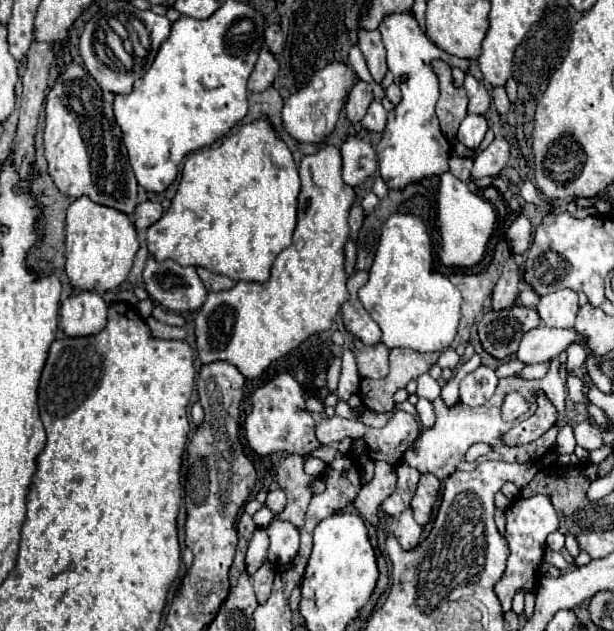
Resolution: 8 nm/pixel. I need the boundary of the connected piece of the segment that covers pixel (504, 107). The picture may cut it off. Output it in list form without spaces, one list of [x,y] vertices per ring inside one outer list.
[[[493,88],[493,102],[495,102],[495,108],[497,108],[497,112],[503,116],[503,114],[507,114],[507,110],[509,110],[509,100],[507,100],[507,94],[505,94],[505,88]]]

